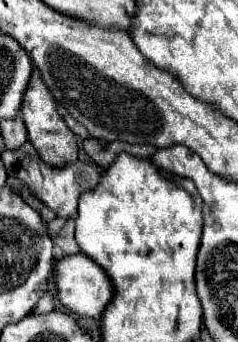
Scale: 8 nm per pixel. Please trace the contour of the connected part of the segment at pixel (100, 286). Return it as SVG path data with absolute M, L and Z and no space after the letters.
M83 253L57 259L53 263L53 271L55 271L55 281L57 281L57 299L61 301L61 305L77 315L99 319L101 311L113 297L113 285L109 277L105 275L105 271L99 265L95 265L89 257L85 257Z

